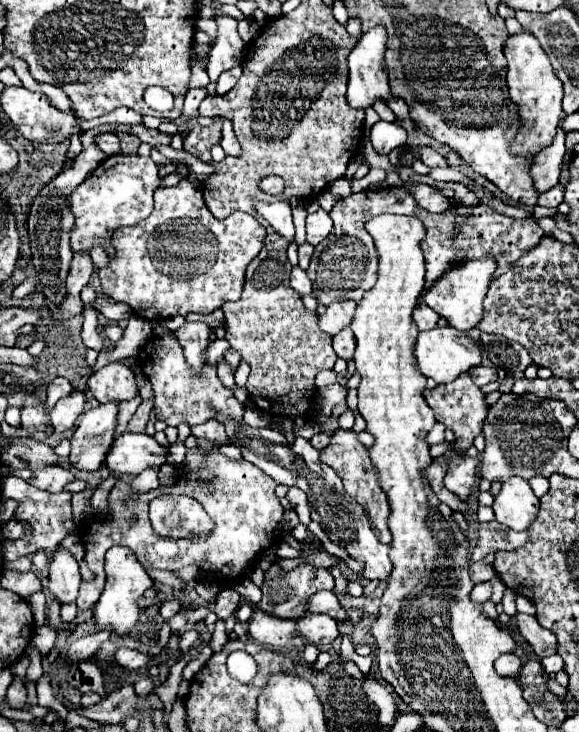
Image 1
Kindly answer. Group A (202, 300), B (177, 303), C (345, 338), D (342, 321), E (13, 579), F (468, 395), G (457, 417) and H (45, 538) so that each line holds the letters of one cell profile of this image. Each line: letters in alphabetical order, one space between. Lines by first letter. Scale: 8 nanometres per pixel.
A B
C
D
E
F G
H

